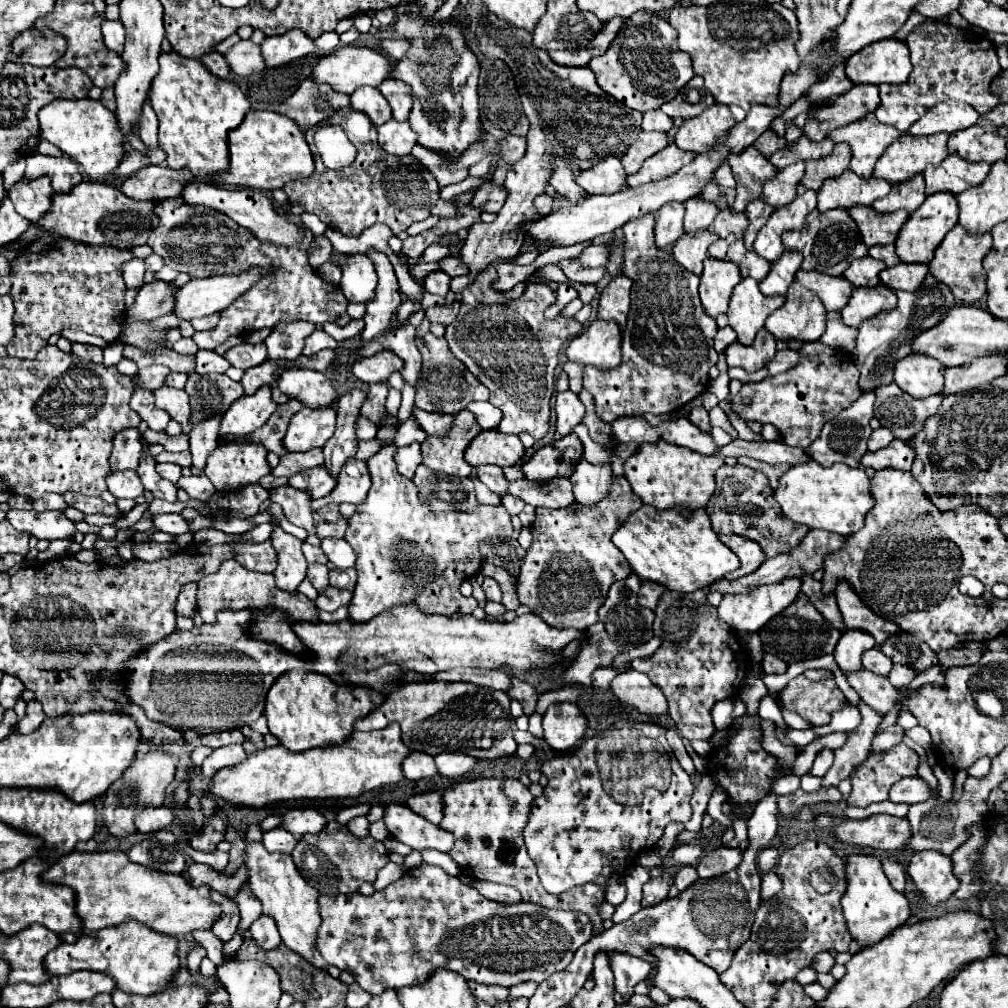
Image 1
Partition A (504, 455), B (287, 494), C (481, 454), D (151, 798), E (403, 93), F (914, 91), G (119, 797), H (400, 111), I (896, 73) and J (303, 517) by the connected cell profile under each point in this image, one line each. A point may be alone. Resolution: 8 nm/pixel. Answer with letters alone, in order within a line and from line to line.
A C
B J
D G
E H
F
I

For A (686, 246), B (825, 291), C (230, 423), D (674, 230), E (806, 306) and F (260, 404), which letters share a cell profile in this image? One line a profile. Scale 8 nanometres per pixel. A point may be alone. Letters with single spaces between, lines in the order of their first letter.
A
B
C F
D
E

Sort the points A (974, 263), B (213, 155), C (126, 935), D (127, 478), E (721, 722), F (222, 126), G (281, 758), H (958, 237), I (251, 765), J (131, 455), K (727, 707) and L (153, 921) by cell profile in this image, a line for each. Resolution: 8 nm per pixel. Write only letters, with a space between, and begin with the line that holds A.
A H
B F
C
D
E K
G I
J
L

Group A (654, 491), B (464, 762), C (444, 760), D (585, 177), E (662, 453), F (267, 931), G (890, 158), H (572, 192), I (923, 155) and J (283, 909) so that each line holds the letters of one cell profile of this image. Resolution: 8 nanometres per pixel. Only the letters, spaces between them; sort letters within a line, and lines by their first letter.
A E
B C
D
F
G I
H
J

